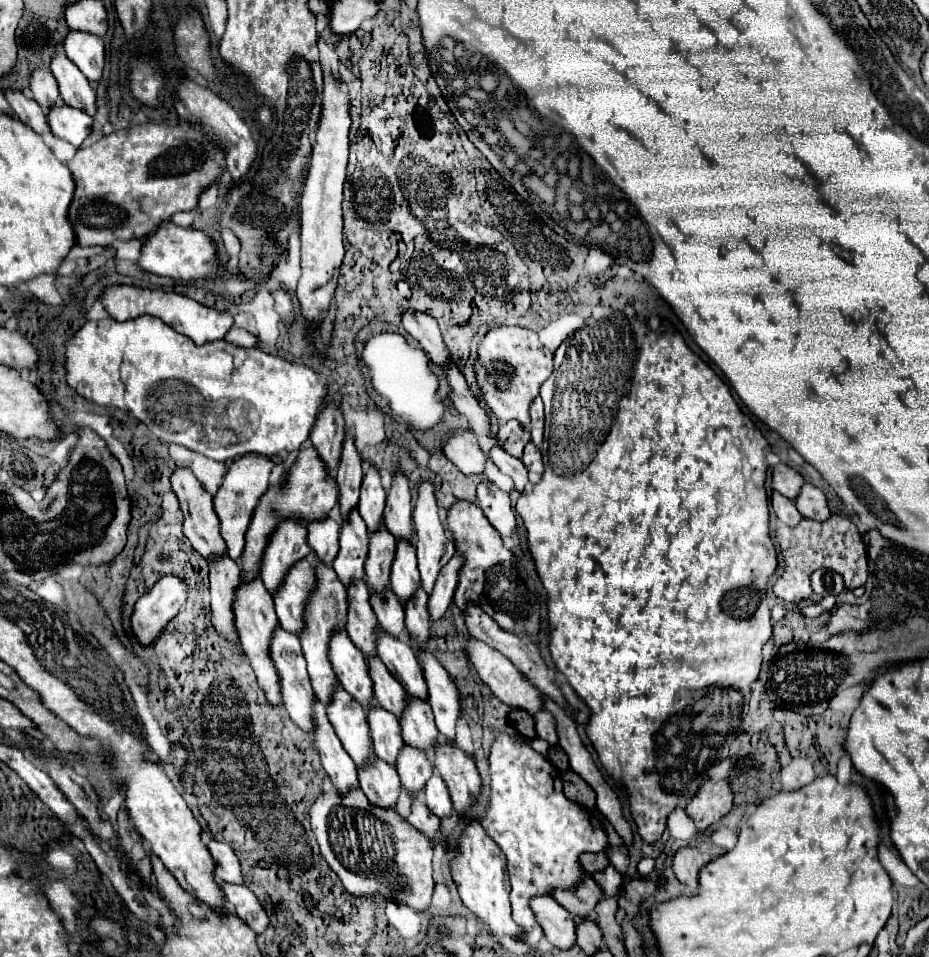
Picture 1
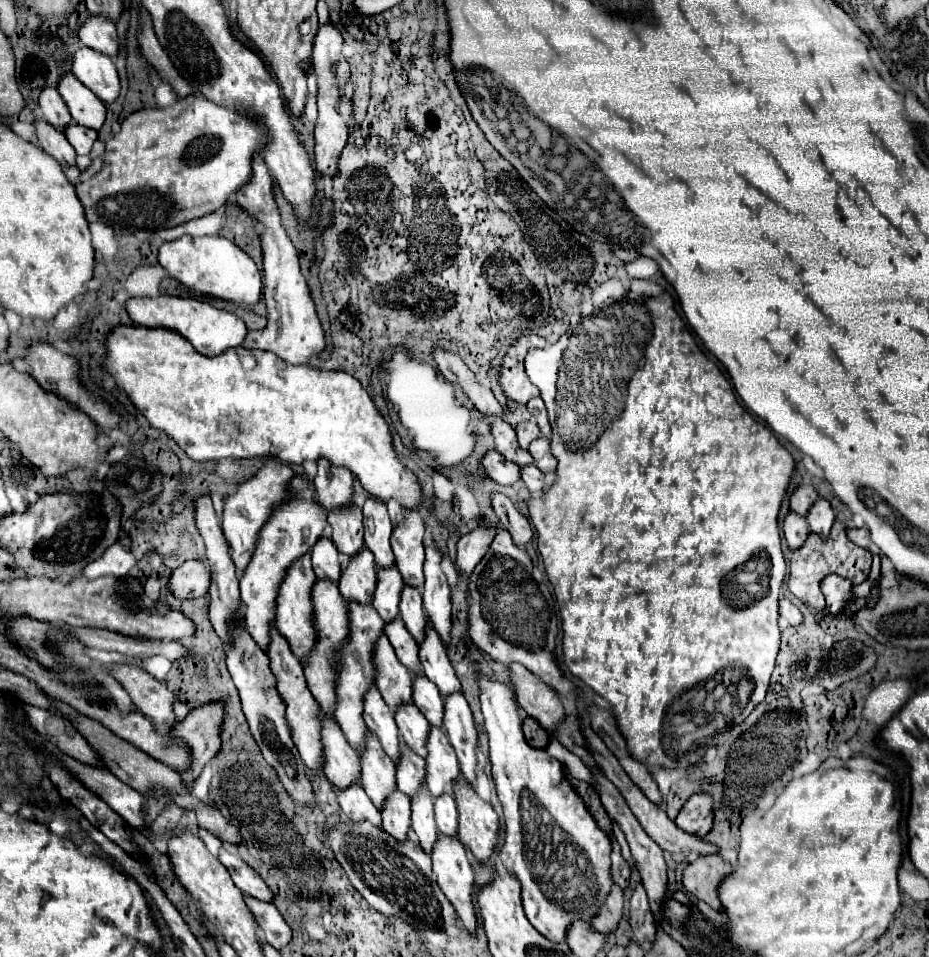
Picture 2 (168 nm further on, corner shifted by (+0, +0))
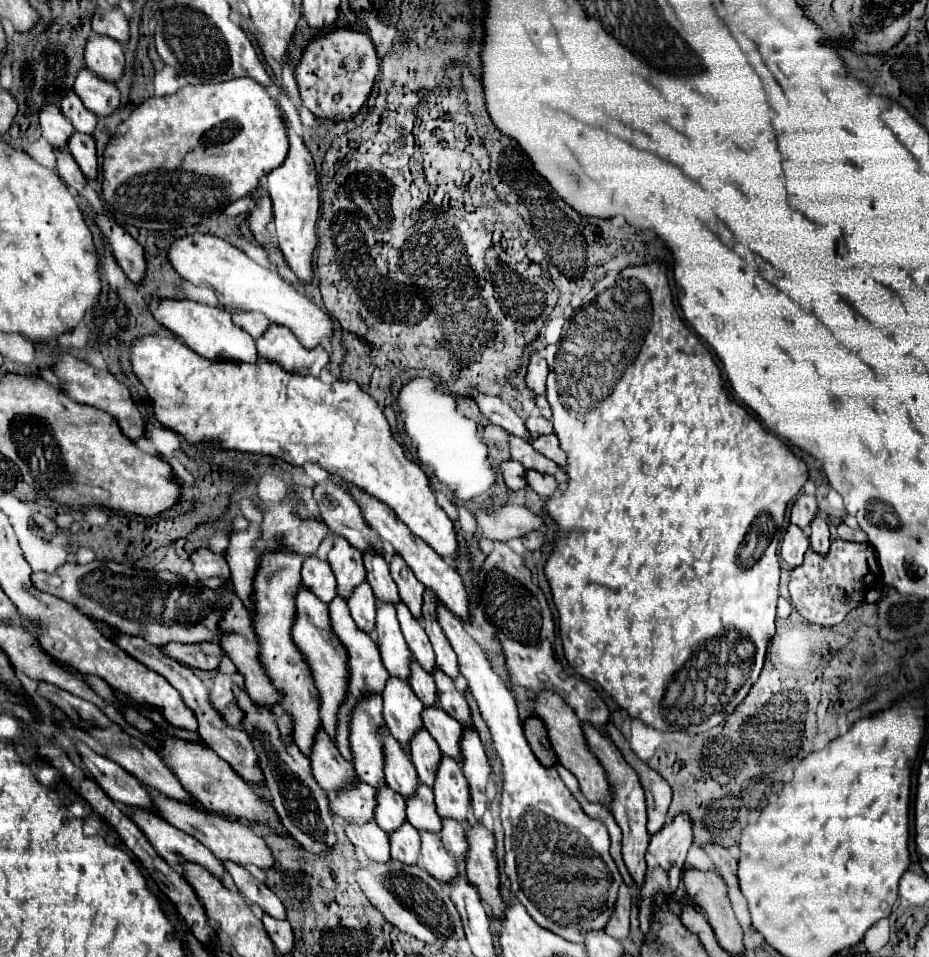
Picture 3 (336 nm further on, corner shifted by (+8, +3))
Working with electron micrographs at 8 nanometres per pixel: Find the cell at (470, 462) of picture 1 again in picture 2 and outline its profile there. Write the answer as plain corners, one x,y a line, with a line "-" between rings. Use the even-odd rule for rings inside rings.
489,450
487,456
483,458
481,466
485,468
487,476
493,478
497,484
513,486
521,480
521,466
515,464
515,462
505,460
497,450

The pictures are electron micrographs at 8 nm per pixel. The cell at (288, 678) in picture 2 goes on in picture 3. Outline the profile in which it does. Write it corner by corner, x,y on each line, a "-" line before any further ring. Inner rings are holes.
321,727
319,733
313,739
311,747
311,771
317,781
317,785
329,795
331,791
339,791
347,779
351,779
351,763
347,763
339,751
335,751
335,745
331,743
329,735

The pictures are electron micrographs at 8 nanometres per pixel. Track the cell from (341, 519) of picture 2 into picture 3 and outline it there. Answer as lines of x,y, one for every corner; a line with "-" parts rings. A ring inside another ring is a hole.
333,535
333,547
329,551
329,565
337,577
337,593
347,599
351,595
351,587
357,587
365,579
365,567
361,559
361,551
355,549
343,535

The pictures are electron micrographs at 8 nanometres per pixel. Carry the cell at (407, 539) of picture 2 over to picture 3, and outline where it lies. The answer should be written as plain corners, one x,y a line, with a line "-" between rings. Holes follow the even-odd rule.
393,555
389,559
389,567
391,567
391,577
395,579
397,587
399,587
399,597
401,601
411,609
411,613
421,619
421,603
423,603
423,591
425,585
419,583
413,575
413,571
407,567
407,563
403,561
401,555

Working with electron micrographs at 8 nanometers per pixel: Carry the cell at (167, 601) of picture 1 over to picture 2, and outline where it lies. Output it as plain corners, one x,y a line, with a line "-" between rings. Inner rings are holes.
187,560
183,566
173,570
169,588
175,598
201,598
207,594
211,584
211,574
201,560

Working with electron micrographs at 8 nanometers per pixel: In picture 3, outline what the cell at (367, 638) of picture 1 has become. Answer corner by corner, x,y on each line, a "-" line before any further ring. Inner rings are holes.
389,677
383,689
383,719
391,729
391,735
395,735
395,739
403,743
405,751
411,735
415,735
415,731
423,727
421,711
423,703
411,691
409,683
405,679

